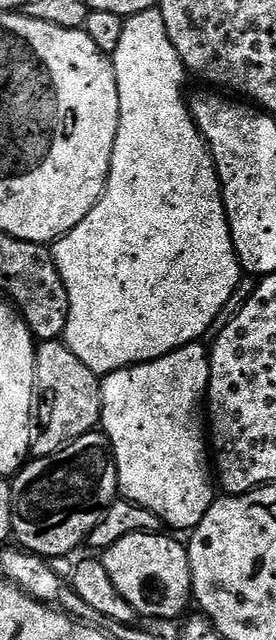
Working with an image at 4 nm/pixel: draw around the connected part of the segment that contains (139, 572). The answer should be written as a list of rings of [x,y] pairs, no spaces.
[[[147,531],[122,537],[122,541],[110,545],[102,555],[114,589],[118,589],[118,593],[130,601],[137,616],[143,618],[145,615],[148,619],[176,619],[194,599],[188,548],[164,534],[168,533]]]

